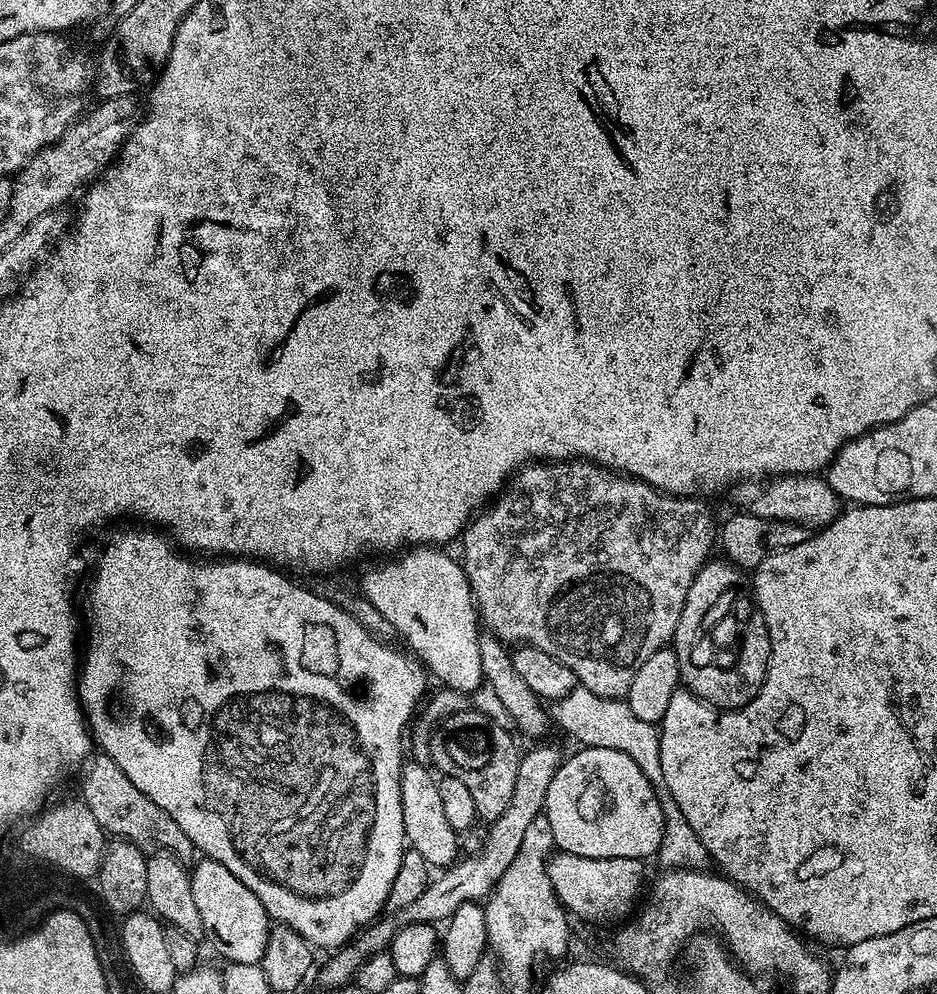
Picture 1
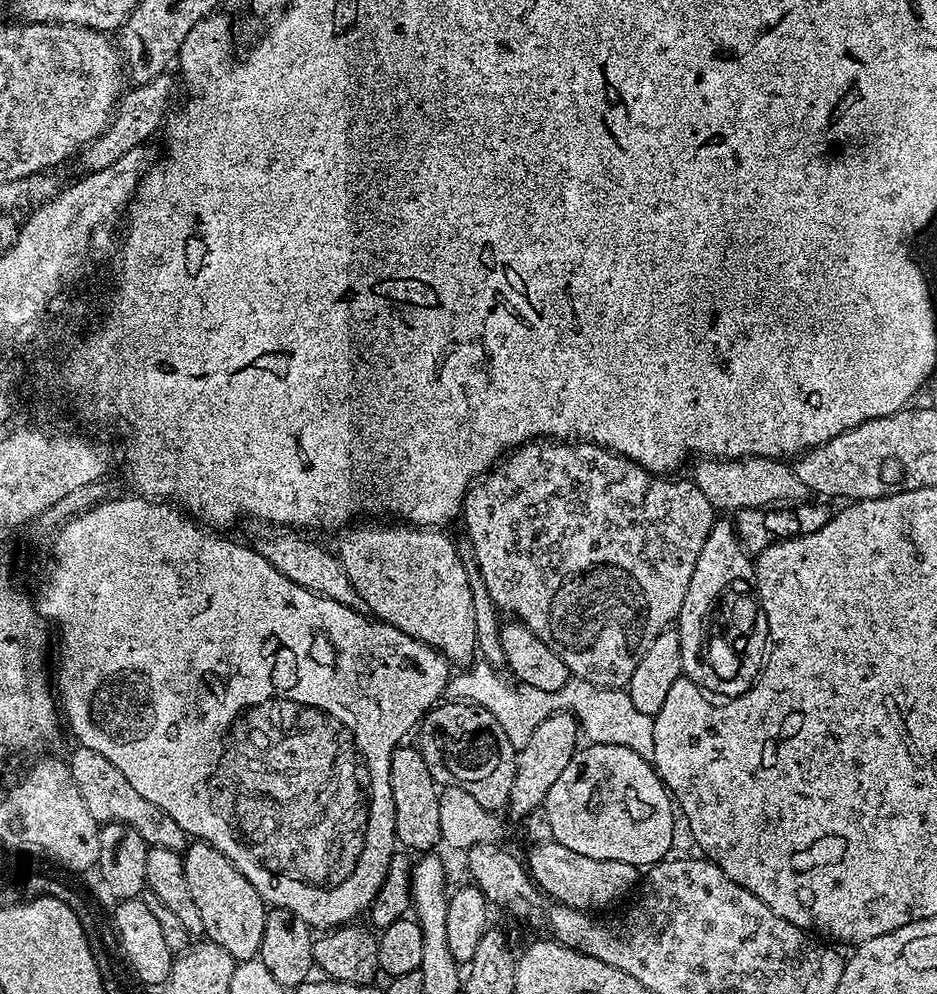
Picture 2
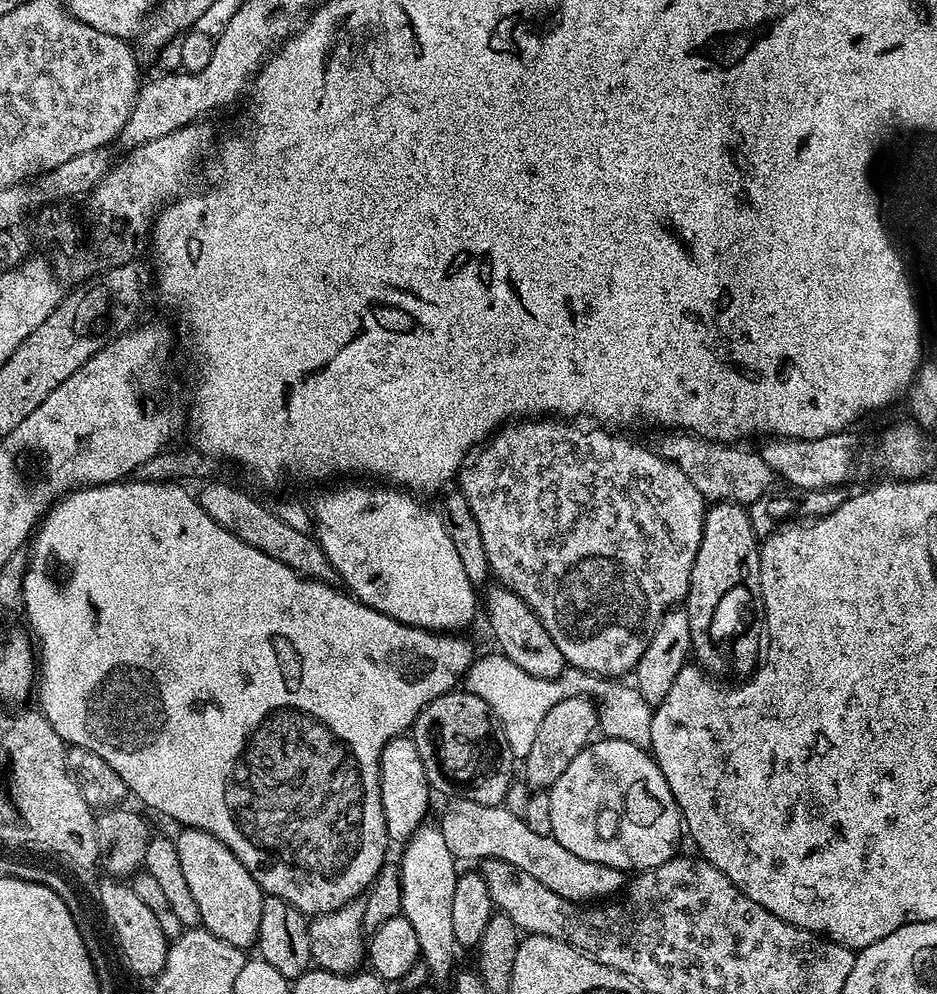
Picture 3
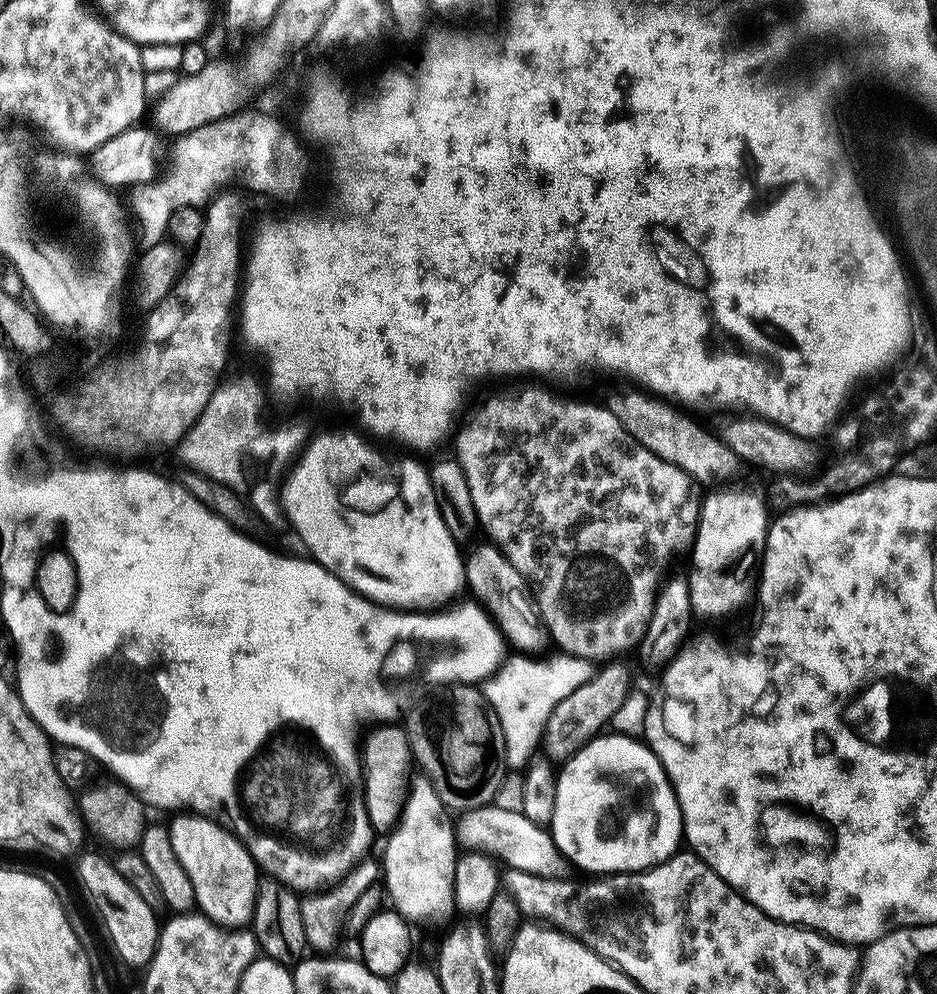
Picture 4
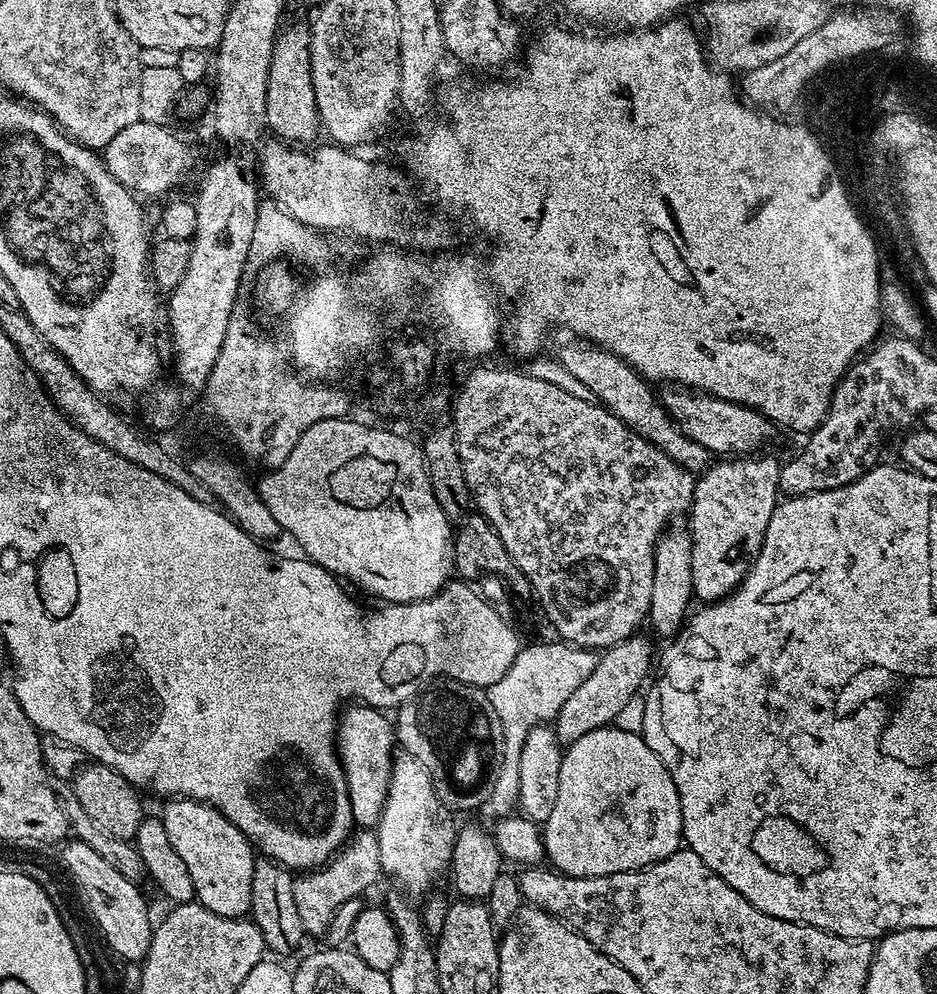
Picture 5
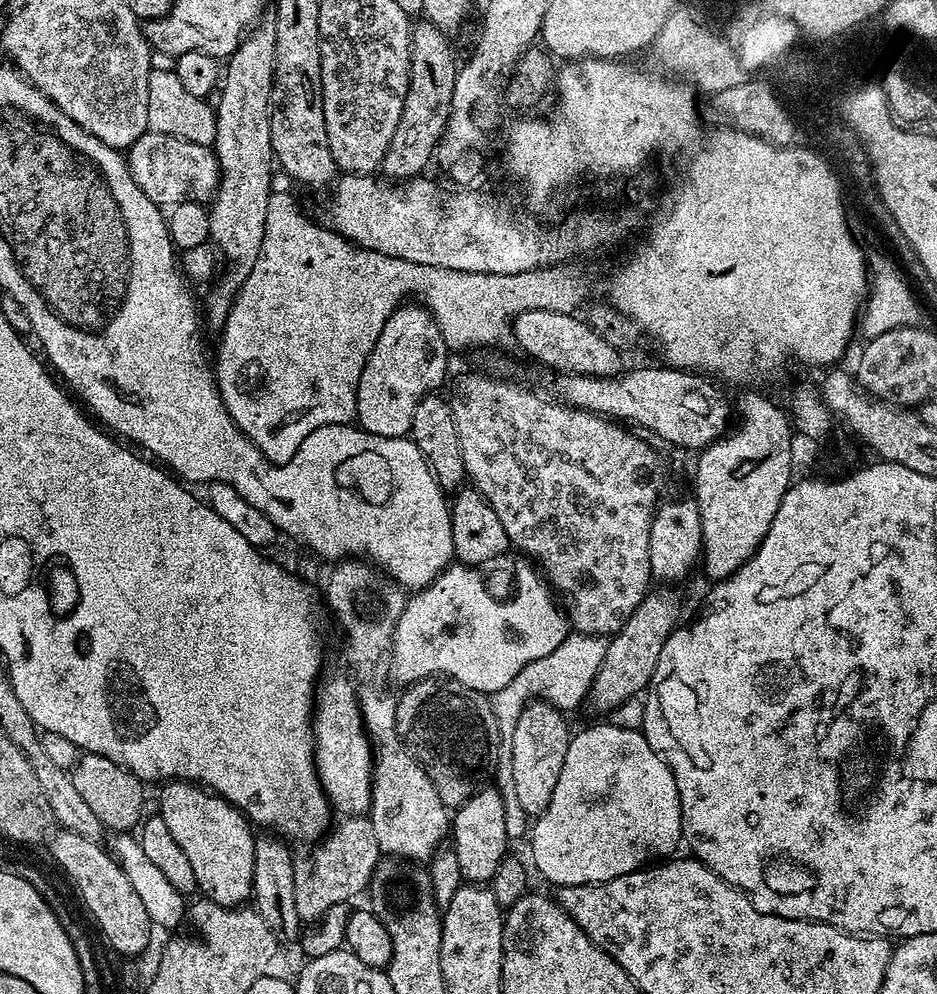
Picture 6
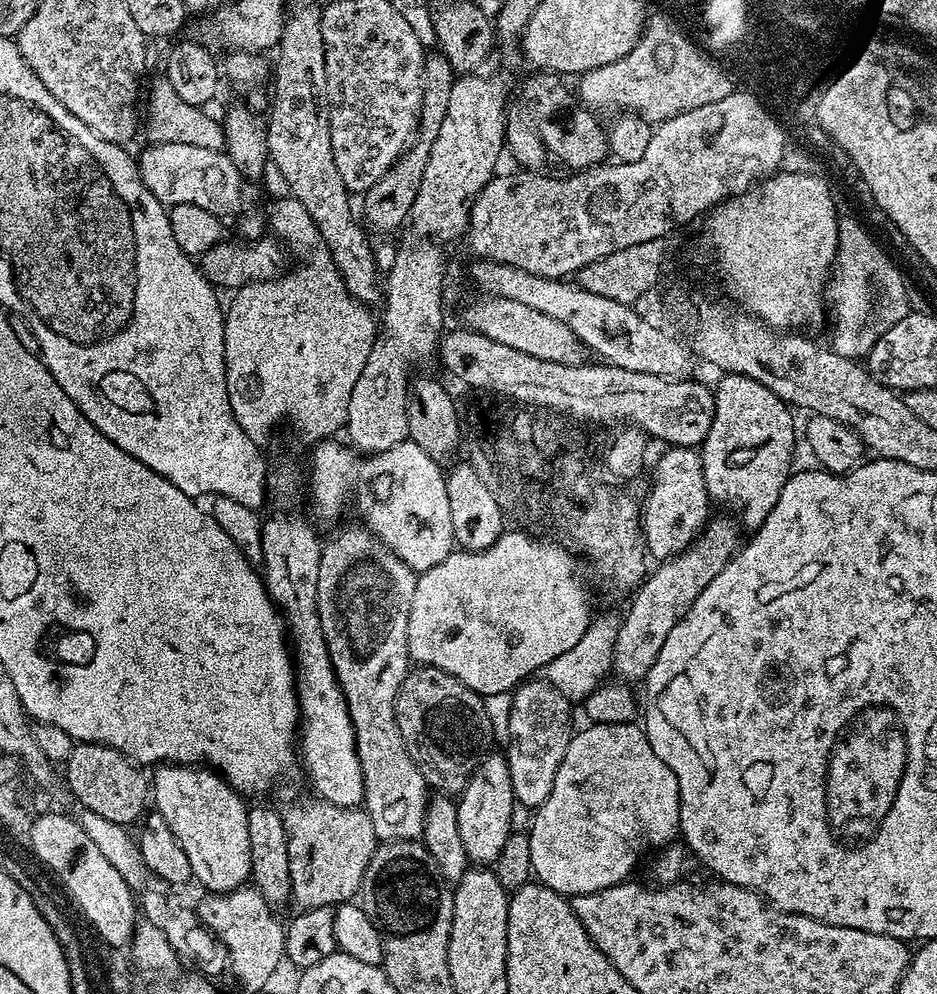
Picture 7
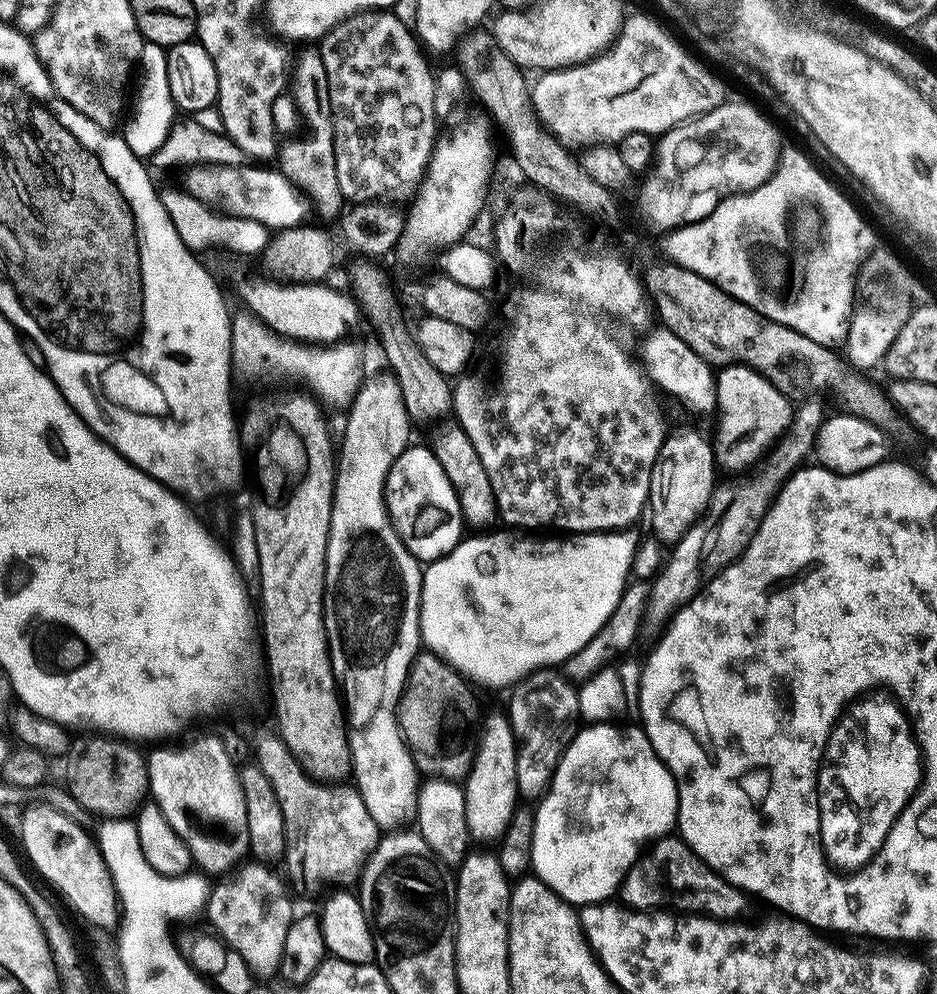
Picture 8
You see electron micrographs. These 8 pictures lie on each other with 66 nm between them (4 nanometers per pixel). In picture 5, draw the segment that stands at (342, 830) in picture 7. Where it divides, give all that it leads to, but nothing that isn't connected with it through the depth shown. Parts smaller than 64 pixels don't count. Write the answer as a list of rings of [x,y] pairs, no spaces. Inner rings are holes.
[[[364,830],[359,834],[361,836],[358,837],[359,835],[357,835],[339,853],[335,862],[329,863],[319,870],[312,870],[301,875],[304,877],[301,880],[297,879],[294,883],[294,902],[298,906],[298,918],[302,918],[302,926],[309,937],[327,937],[328,927],[337,914],[338,908],[344,902],[356,897],[363,897],[364,891],[376,879],[381,879],[380,847],[376,833],[372,830]]]

